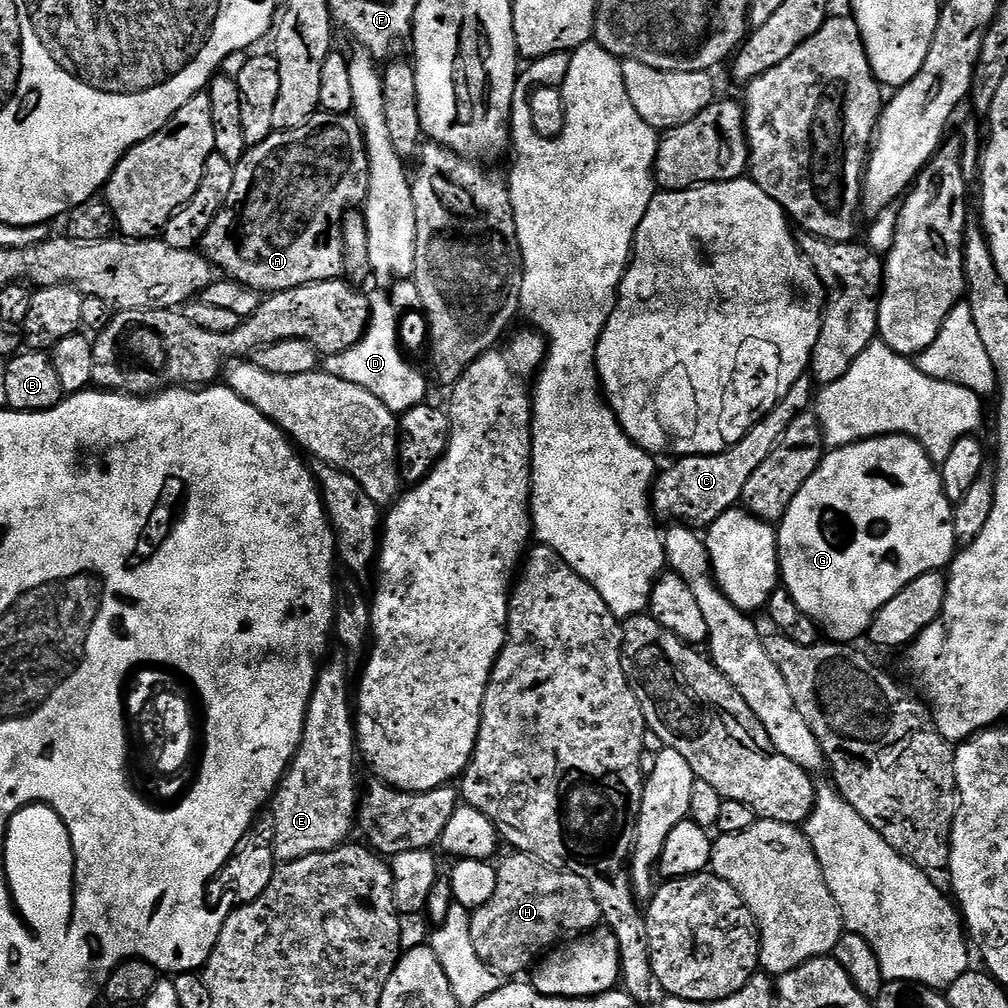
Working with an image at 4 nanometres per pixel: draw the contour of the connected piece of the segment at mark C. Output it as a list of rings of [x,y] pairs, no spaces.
[[[805,374],[790,386],[780,398],[780,403],[774,406],[759,420],[733,448],[718,454],[705,456],[682,456],[673,459],[668,469],[657,475],[650,493],[650,503],[657,517],[665,516],[668,522],[687,522],[689,525],[707,526],[712,524],[726,510],[737,507],[744,499],[746,482],[750,482],[754,470],[770,458],[776,443],[786,434],[786,426],[798,418],[798,414],[809,411],[814,400],[814,381],[811,375]]]

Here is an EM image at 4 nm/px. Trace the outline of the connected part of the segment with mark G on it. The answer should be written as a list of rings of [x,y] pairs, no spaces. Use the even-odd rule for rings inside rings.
[[[889,434],[886,436],[873,436],[871,440],[859,440],[857,444],[848,444],[845,448],[832,448],[821,460],[818,470],[810,474],[806,486],[798,490],[794,502],[786,510],[783,520],[778,524],[778,547],[780,549],[780,574],[783,587],[803,612],[816,621],[821,629],[828,632],[833,641],[856,642],[856,639],[867,633],[870,622],[894,594],[898,594],[914,578],[918,578],[927,572],[939,572],[947,569],[956,555],[956,545],[953,501],[949,500],[944,483],[940,477],[940,468],[932,460],[927,447],[917,437],[907,434]]]

